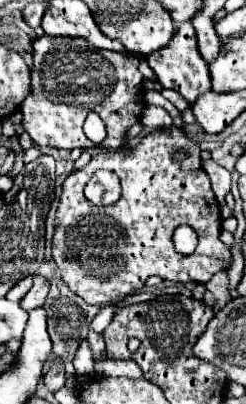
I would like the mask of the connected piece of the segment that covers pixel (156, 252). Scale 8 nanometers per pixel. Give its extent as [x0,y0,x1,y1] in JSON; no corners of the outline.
[52,126,230,304]

